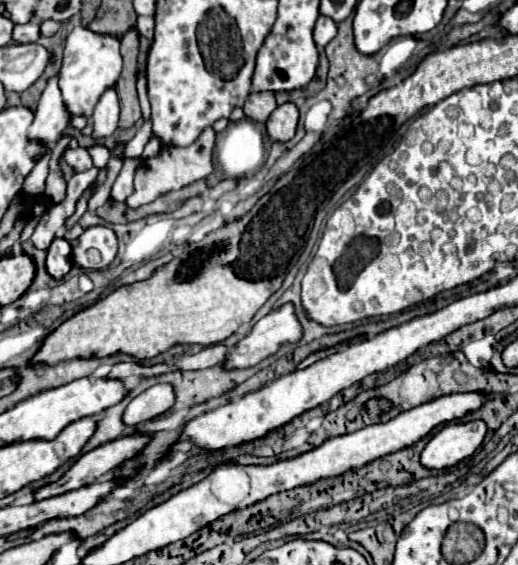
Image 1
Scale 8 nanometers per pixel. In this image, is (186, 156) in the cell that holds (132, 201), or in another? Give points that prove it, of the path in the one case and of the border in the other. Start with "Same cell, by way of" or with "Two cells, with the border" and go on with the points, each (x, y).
Same cell, by way of (160, 175)

